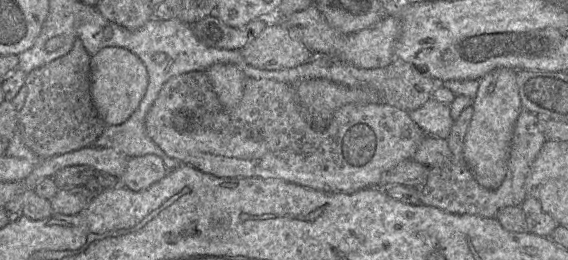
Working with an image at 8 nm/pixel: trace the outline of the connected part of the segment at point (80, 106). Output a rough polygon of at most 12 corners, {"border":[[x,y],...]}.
{"border":[[68,54],[27,73],[26,146],[46,159],[91,146],[107,125],[91,58]]}

